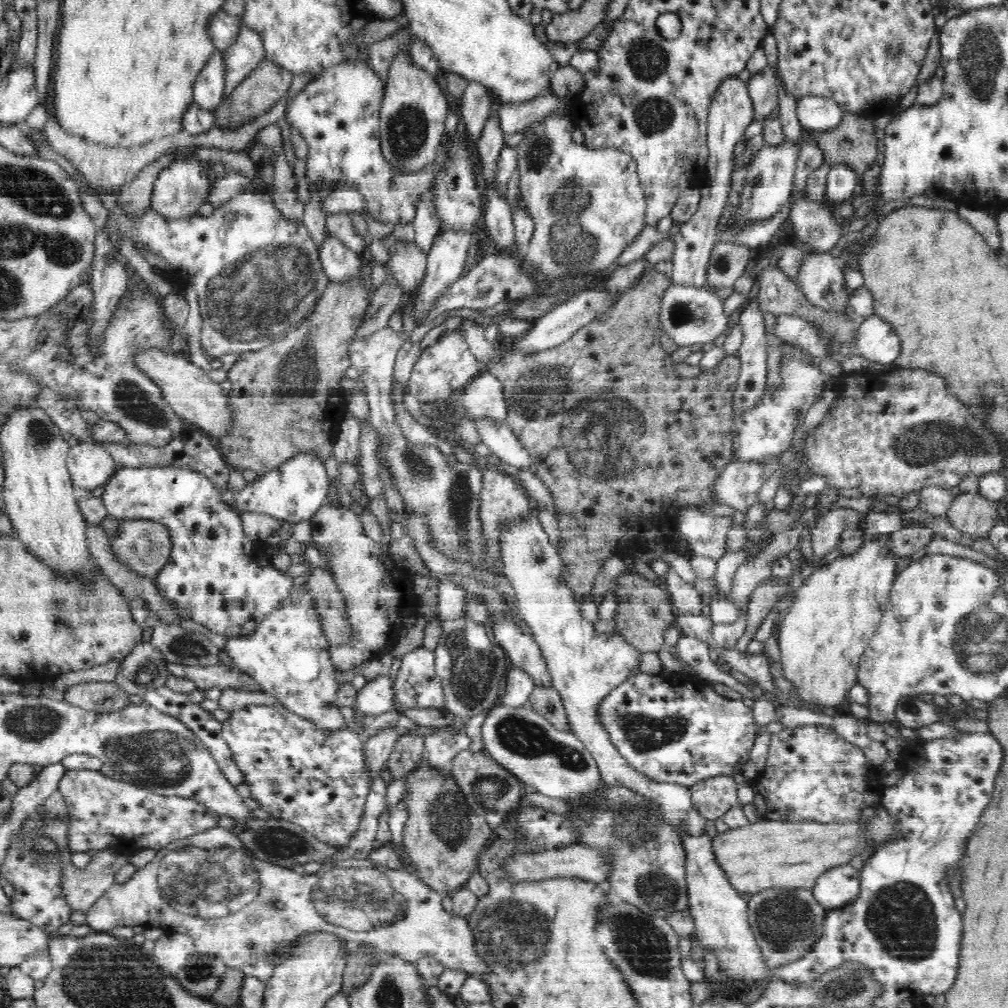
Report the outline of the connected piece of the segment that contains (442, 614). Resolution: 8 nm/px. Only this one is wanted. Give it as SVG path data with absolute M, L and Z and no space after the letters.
M438 581L437 589L437 616L439 619L444 621L464 617L464 606L466 606L468 600L473 599L473 596L460 589L452 581Z

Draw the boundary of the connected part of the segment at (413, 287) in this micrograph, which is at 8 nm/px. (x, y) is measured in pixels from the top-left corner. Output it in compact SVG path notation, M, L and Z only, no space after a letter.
M393 233L381 241L388 248L388 270L393 274L398 286L401 286L407 295L415 293L425 277L427 256L414 241L406 245L404 241L396 241Z

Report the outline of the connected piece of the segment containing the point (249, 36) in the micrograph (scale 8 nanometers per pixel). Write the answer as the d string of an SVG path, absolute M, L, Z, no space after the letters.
M242 26L234 44L223 51L224 93L226 98L244 82L258 64L266 59L262 39L254 31Z

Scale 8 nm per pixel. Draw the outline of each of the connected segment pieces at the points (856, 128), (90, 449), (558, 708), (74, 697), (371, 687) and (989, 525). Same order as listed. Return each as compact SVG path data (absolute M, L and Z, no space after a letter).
M845 111L844 121L832 133L814 134L803 131L803 142L815 144L824 153L828 165L850 165L858 176L880 161L881 145L876 137L874 120L867 120L865 116L854 115L853 112Z
M81 441L69 448L67 470L76 488L92 490L107 482L118 468L119 465L100 444Z
M535 688L529 696L529 708L538 711L548 723L560 731L570 731L567 714L558 690L553 688Z
M83 682L70 685L64 691L64 700L84 710L98 713L112 712L134 701L127 692L112 682Z
M378 675L367 680L362 689L357 692L358 710L371 719L383 712L394 710L394 689L388 675Z
M979 492L958 493L952 501L950 508L947 510L946 518L954 528L967 534L972 539L982 539L1002 520L996 512L998 503L988 500Z

